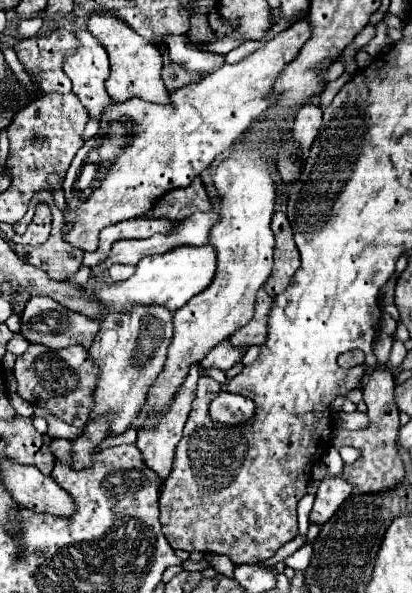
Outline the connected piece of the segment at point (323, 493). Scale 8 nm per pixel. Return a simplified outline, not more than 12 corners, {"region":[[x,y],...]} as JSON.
{"region":[[342,474],[324,476],[310,522],[324,524],[352,494]]}

